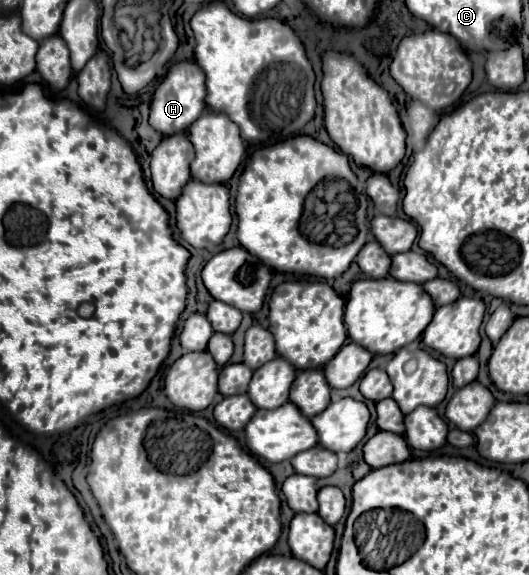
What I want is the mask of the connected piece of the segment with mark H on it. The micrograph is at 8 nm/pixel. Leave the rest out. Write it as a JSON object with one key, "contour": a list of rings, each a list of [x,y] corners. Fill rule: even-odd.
{"contour":[[[186,59],[174,63],[162,83],[156,87],[152,101],[150,101],[150,125],[160,131],[162,135],[172,135],[178,131],[188,131],[188,125],[196,121],[196,117],[206,107],[206,89],[204,89],[204,71],[198,63]]]}

